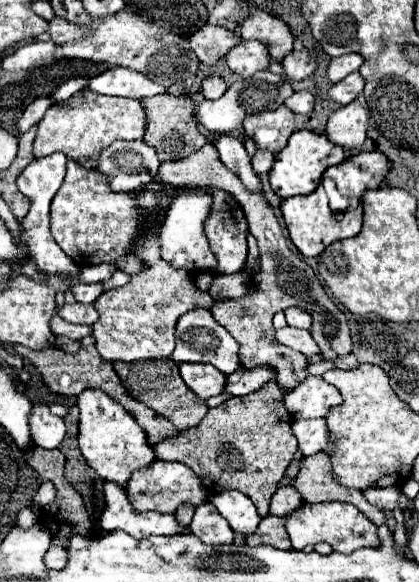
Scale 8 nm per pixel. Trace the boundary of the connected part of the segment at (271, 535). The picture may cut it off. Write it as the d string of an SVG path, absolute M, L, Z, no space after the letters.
M268 515L260 521L256 533L246 537L246 545L256 547L256 545L272 545L278 549L292 549L290 541L288 541L288 533L284 529L284 519L286 517L274 517Z

